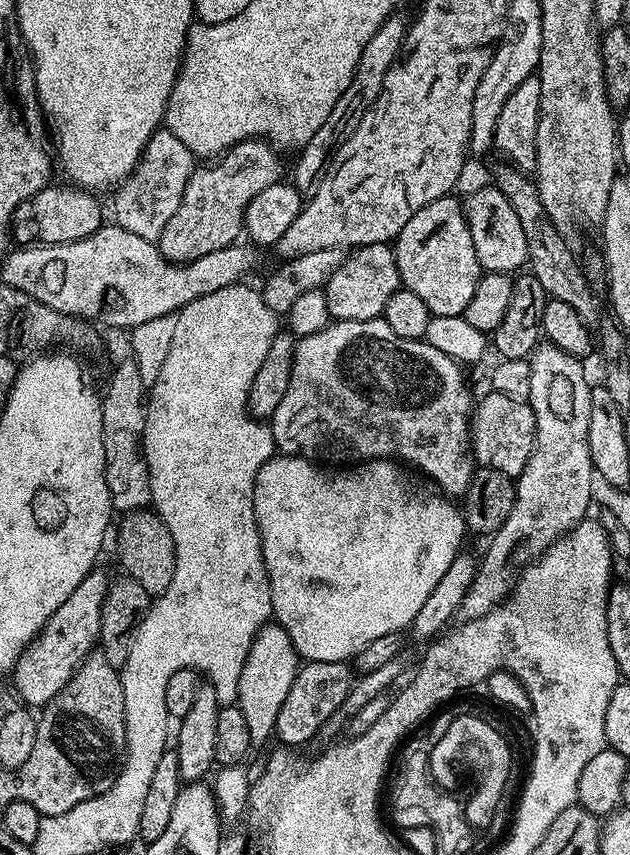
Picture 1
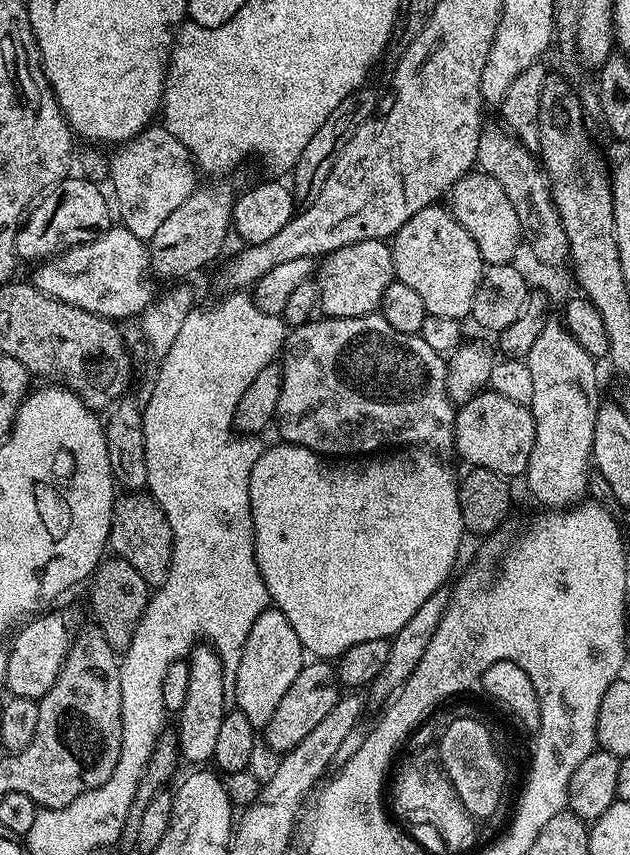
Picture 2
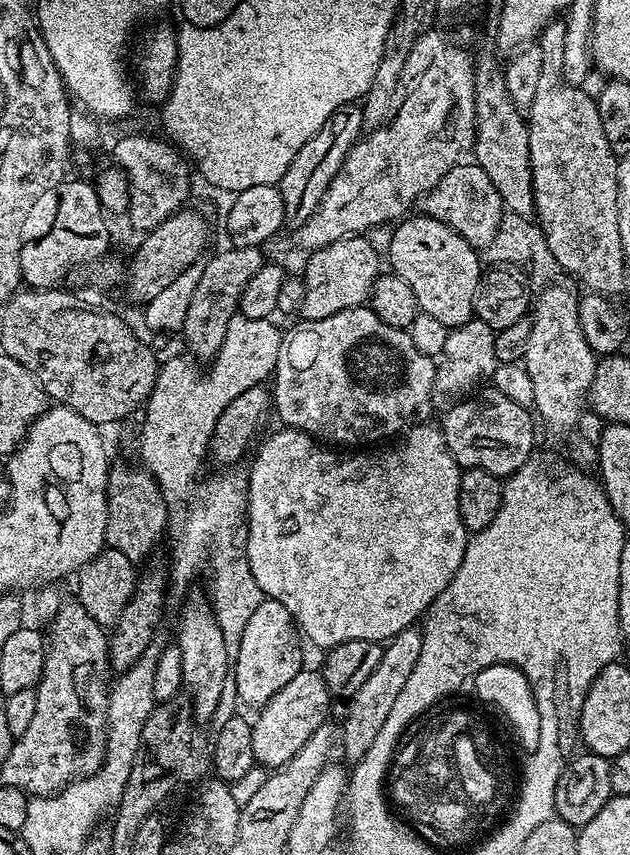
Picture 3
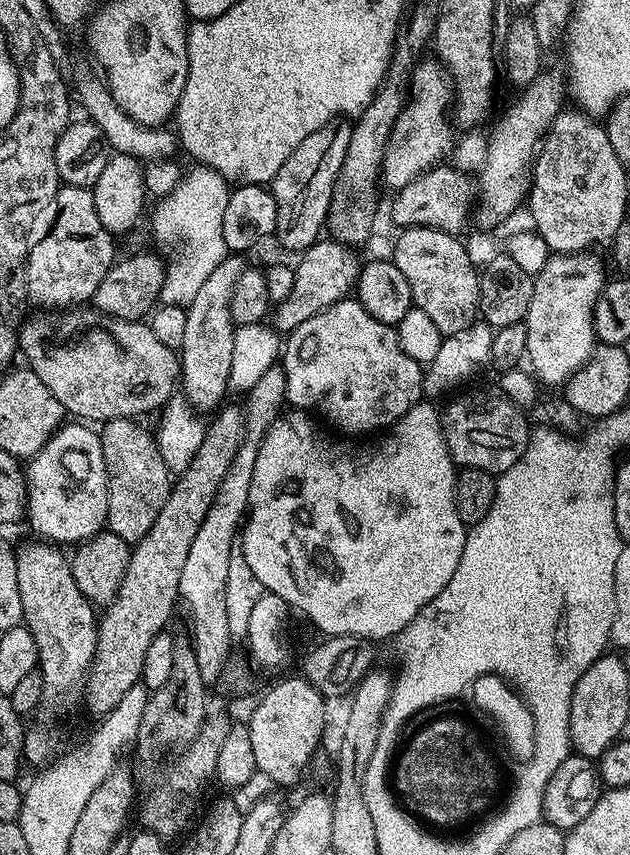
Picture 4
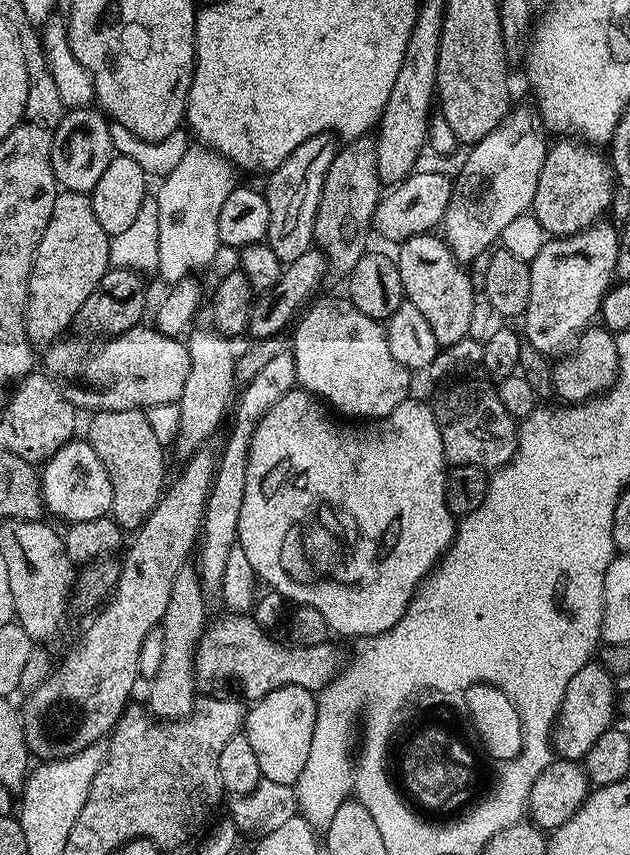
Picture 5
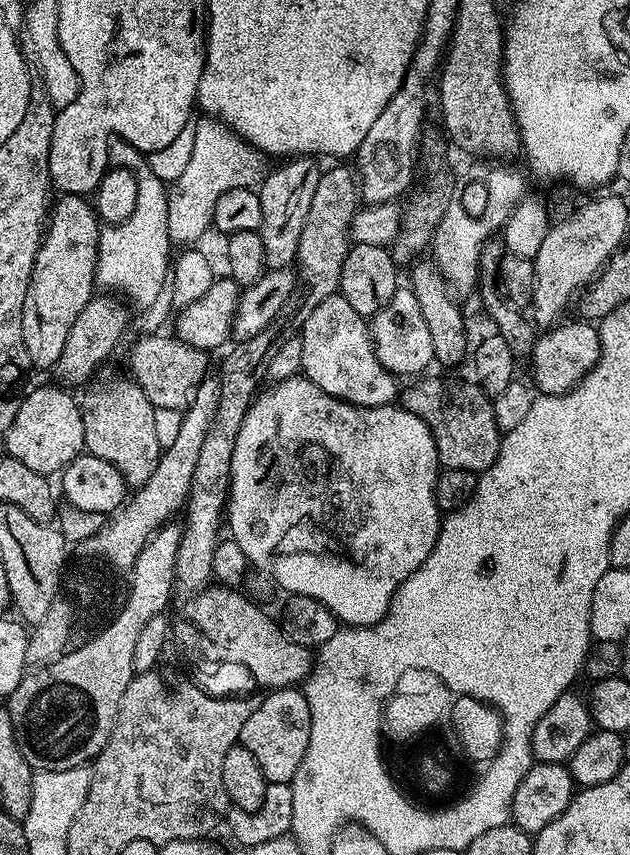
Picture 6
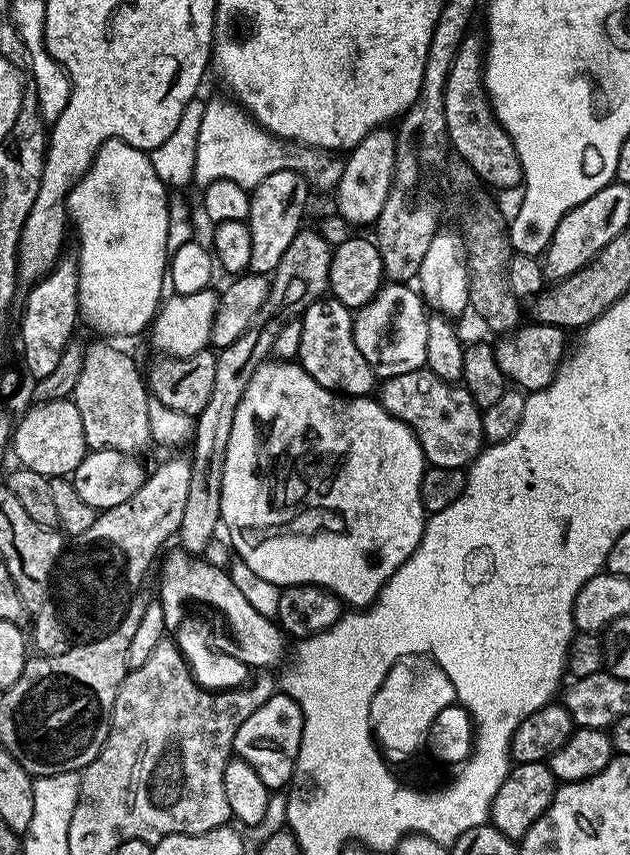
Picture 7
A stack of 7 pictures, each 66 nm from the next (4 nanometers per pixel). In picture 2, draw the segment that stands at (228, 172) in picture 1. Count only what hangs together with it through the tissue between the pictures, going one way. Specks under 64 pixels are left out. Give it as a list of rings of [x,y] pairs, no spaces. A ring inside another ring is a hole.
[[[204,186],[197,187],[196,191],[158,226],[158,231],[152,239],[147,241],[148,262],[153,273],[156,272],[168,282],[180,282],[183,276],[204,268],[224,248],[224,239],[230,236],[232,227],[232,204],[224,196]]]

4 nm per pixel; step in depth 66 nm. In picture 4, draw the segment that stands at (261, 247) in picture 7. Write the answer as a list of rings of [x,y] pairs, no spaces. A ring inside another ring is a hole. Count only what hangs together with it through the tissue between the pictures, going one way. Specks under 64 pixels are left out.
[[[347,119],[326,122],[326,126],[314,130],[310,138],[302,138],[302,142],[298,142],[294,154],[286,158],[282,170],[278,170],[271,182],[270,191],[278,206],[274,236],[280,239],[282,247],[289,248],[295,254],[303,253],[304,249],[315,244],[325,231],[332,191],[346,158],[346,146],[350,146],[351,133],[352,124]]]

